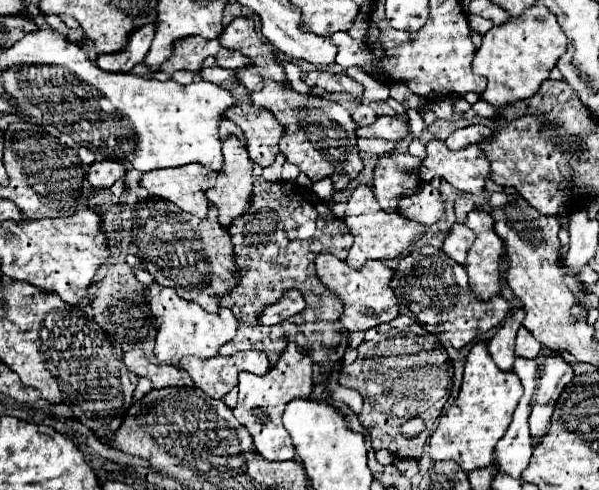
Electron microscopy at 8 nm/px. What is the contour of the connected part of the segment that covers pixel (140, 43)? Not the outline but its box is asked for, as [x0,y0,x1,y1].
[96,21,156,73]

